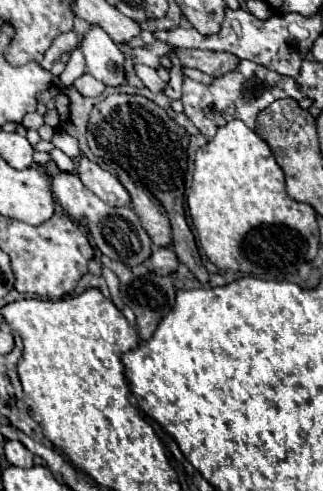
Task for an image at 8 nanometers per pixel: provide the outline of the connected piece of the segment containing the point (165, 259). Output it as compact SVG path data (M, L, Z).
M158 247L150 255L150 263L154 273L158 275L172 275L178 267L178 257L172 247Z

